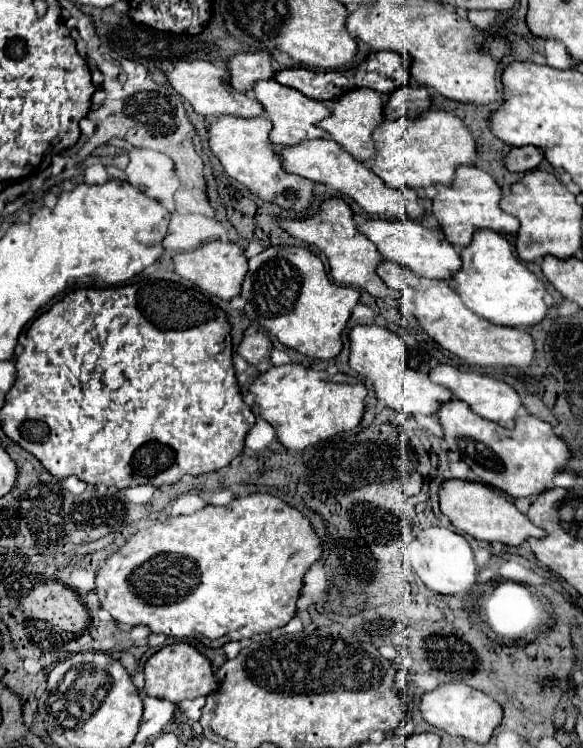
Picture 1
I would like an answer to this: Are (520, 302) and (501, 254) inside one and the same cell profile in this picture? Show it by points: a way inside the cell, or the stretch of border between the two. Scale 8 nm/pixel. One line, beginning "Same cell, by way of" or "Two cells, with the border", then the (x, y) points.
Same cell, by way of (511, 296), (498, 285)

